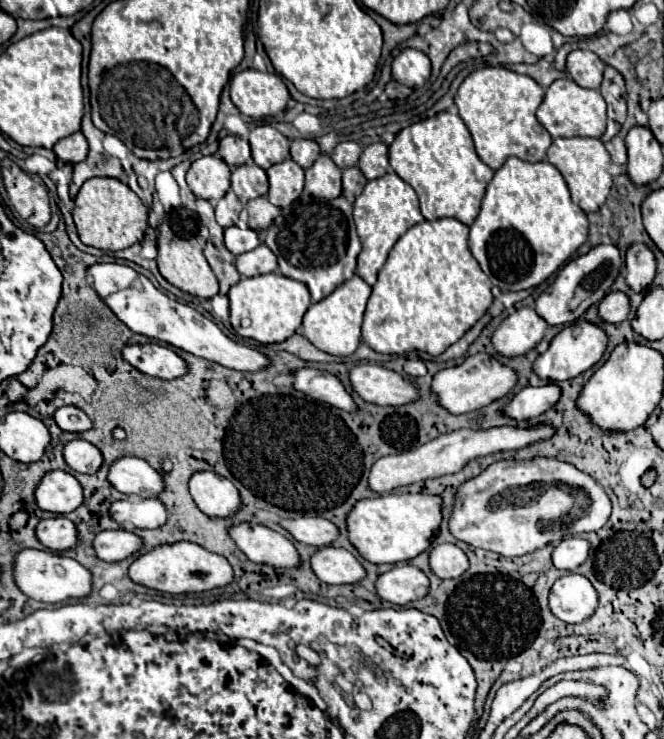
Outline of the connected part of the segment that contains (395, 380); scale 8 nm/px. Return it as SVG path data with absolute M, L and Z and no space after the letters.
M375 363L357 365L349 371L353 391L367 403L405 405L419 399L419 391L399 373Z

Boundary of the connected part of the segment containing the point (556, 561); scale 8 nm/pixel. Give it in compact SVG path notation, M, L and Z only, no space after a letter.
M565 537L561 543L553 547L551 561L557 569L575 571L587 559L589 543L581 537Z

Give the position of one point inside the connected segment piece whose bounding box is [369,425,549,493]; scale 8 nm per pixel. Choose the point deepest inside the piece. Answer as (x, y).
(447, 454)

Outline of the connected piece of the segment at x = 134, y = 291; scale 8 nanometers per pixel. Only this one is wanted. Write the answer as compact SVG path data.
M95 263L87 267L87 277L95 289L95 293L105 301L105 305L123 321L131 331L141 333L145 337L163 341L171 347L183 349L207 361L219 363L237 371L259 371L267 367L267 357L257 349L245 347L241 343L231 341L213 321L203 317L199 311L183 305L175 299L169 299L165 293L155 289L155 285L129 265L121 263Z

